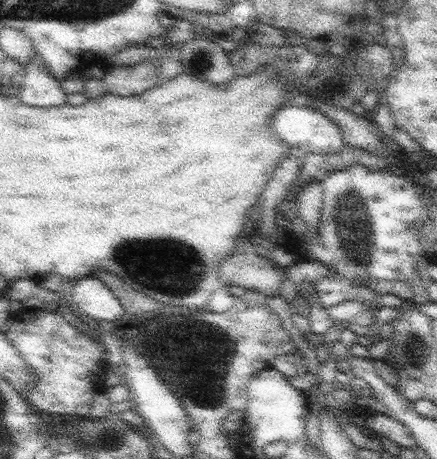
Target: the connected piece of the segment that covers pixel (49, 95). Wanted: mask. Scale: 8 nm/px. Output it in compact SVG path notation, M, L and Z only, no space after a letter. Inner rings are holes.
M38 53L27 62L24 83L20 87L20 98L25 105L40 108L55 108L67 103L63 84L55 78Z

